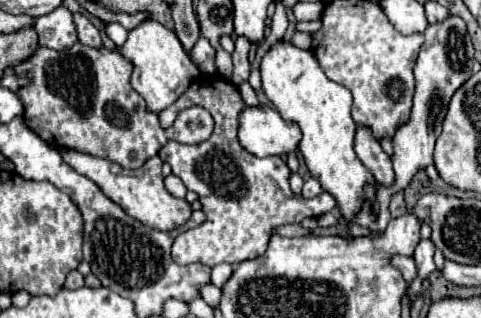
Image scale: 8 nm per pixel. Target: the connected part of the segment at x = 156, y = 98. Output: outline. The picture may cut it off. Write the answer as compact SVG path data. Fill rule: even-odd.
M147 19L133 31L129 31L129 37L125 45L121 47L123 57L127 57L133 63L133 75L131 75L131 85L133 89L147 101L147 109L159 113L167 105L179 99L179 95L199 77L199 69L195 69L195 63L191 61L189 53L183 49L181 41L177 39L175 31L167 29L159 21Z

